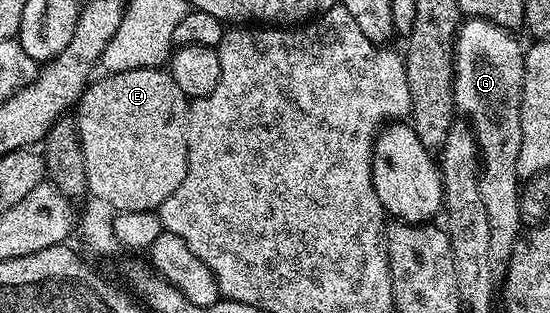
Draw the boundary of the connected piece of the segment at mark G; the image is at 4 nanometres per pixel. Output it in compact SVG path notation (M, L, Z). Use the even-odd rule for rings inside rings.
M464 18L455 34L455 110L470 124L475 143L479 147L481 166L479 189L481 201L485 204L485 217L489 217L489 261L491 272L502 277L507 272L507 262L513 253L515 243L521 234L521 213L519 193L521 180L517 173L517 157L521 149L521 105L523 104L523 61L524 48L514 39L512 32L496 23L484 19Z

